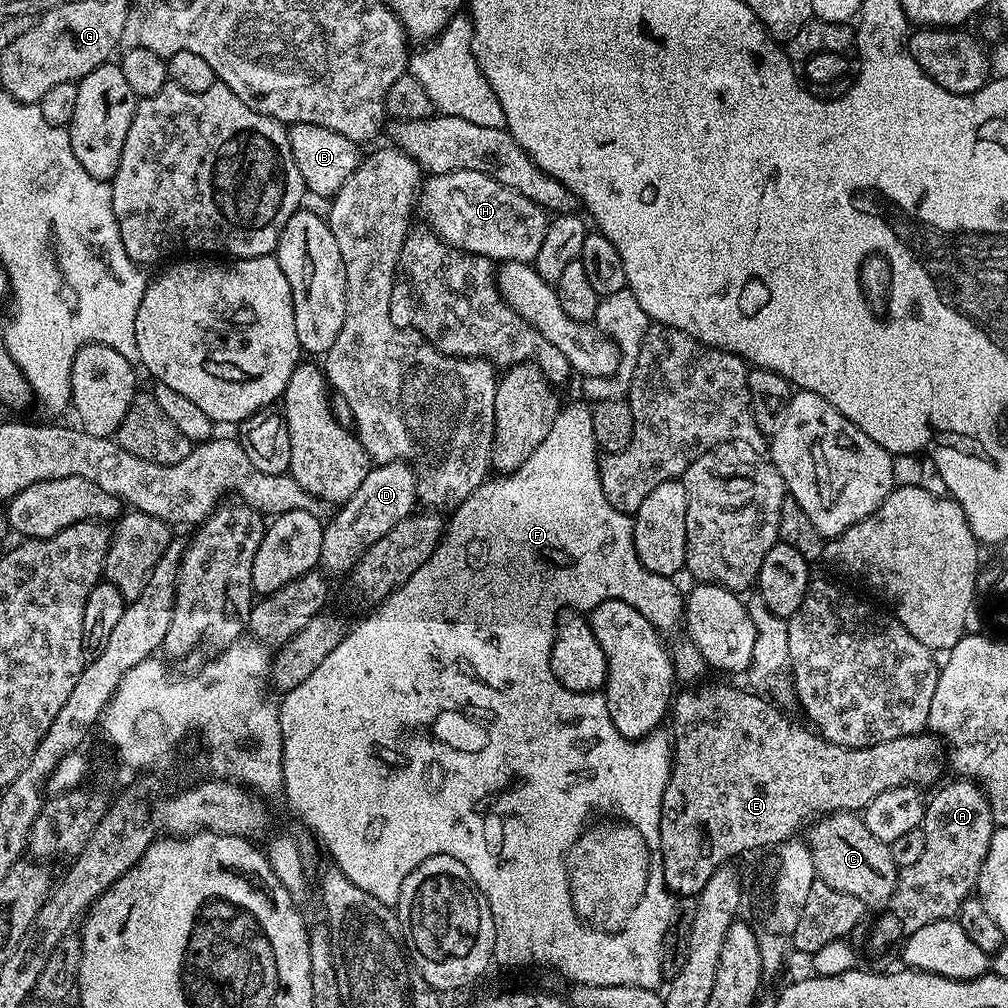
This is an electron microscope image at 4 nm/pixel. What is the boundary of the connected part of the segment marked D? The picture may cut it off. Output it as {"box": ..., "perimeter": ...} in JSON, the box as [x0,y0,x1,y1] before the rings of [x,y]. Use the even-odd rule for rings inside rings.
{"box":[320,460,417,573],"perimeter":[[[395,460],[390,464],[369,467],[362,486],[358,486],[352,497],[339,505],[332,519],[324,524],[320,564],[329,573],[351,573],[362,554],[366,554],[366,550],[370,550],[370,546],[374,546],[378,538],[390,534],[390,530],[394,530],[394,526],[398,526],[402,518],[412,515],[417,504],[416,474],[412,471],[412,465]]]}

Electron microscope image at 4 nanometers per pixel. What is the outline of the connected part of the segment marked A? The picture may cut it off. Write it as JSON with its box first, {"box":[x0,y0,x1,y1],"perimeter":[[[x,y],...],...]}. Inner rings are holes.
{"box":[894,778,994,924],"perimeter":[[[952,778],[949,784],[943,784],[935,789],[937,792],[933,794],[932,800],[930,796],[924,809],[922,827],[926,834],[926,850],[918,857],[918,862],[914,862],[914,866],[899,869],[896,878],[894,904],[900,907],[900,916],[904,920],[919,921],[923,912],[922,920],[926,924],[935,920],[953,919],[959,913],[962,902],[966,902],[976,892],[982,862],[994,831],[992,811],[979,784],[963,778]]]}

